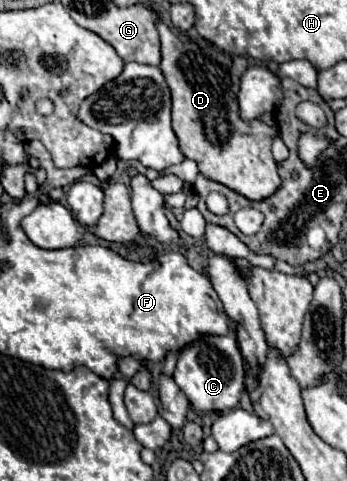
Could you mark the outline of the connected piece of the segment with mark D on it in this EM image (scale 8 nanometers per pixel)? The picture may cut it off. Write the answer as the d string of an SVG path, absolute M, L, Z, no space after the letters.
M157 17L157 31L161 37L161 71L165 75L173 99L173 131L179 139L183 155L187 159L193 159L199 165L199 171L207 179L223 183L251 201L261 201L265 197L271 197L281 185L281 179L277 175L277 163L271 155L271 137L275 135L277 127L269 127L259 119L243 121L239 117L237 93L241 81L239 75L231 71L233 59L221 49L215 47L203 49L195 41L181 41L159 17Z

